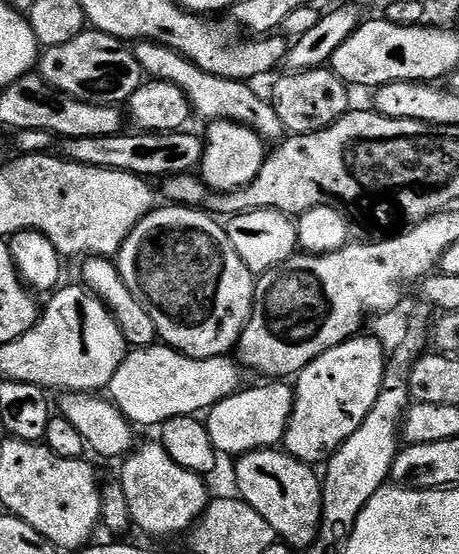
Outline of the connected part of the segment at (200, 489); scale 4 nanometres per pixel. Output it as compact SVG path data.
M159 442L133 447L121 464L118 483L126 490L130 518L137 529L140 527L148 536L176 536L199 521L210 499L205 477L178 466Z

